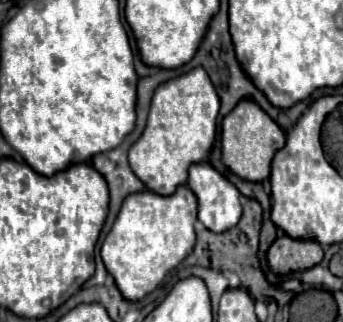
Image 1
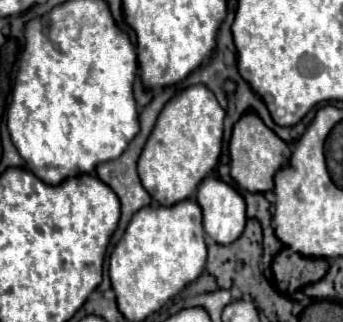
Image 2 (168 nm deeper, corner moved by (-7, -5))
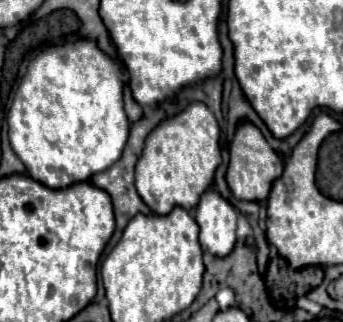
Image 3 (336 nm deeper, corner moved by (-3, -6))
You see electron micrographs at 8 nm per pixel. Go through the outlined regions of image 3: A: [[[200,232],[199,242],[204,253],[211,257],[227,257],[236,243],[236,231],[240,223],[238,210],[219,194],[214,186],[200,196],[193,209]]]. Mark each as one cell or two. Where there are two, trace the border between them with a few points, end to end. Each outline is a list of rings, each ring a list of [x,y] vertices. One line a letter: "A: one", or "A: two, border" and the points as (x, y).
A: one

